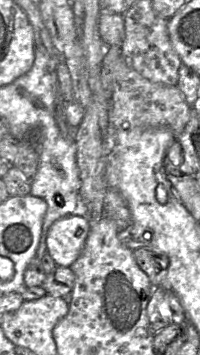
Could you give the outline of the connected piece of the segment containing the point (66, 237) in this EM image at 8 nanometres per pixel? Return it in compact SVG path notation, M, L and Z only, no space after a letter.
M85 217L60 218L48 229L46 252L57 266L69 267L81 254L89 231L89 221Z

